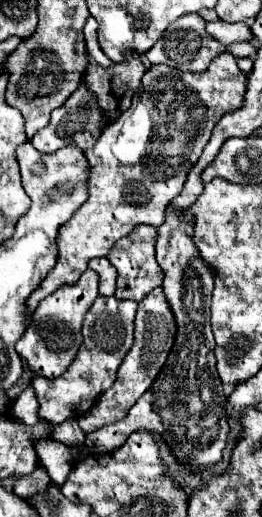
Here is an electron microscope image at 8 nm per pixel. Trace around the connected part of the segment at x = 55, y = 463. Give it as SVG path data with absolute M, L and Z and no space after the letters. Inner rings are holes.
M51 438L34 442L36 453L52 482L62 485L74 466L70 448Z

